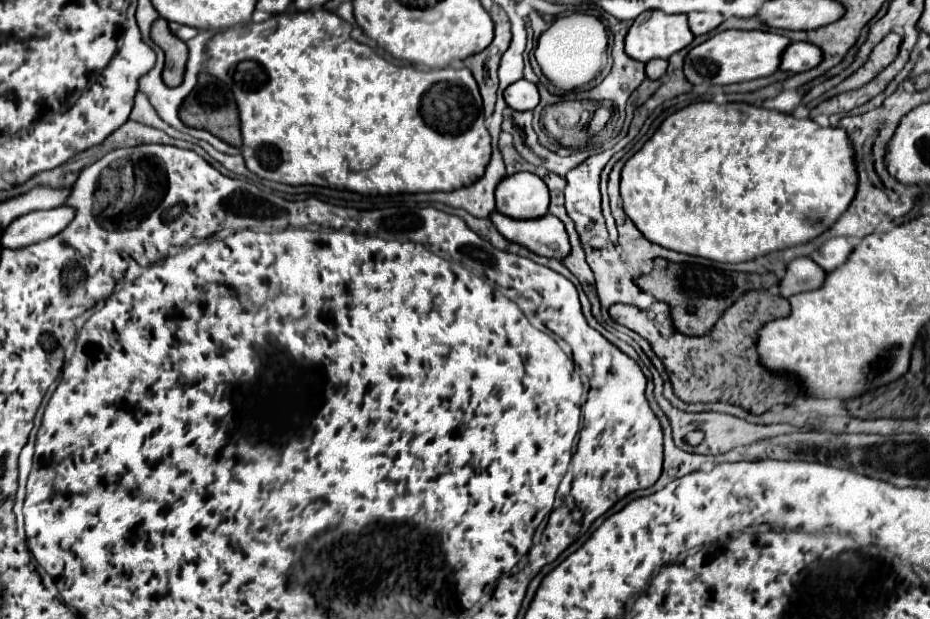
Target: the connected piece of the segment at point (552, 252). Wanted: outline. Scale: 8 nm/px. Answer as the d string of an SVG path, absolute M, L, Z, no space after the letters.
M493 213L491 221L505 239L527 247L531 253L559 261L563 261L571 253L567 231L555 215L517 221L501 213Z

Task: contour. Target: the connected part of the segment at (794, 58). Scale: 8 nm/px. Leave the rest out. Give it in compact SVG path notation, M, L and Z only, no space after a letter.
M789 43L781 55L779 69L801 73L813 69L817 63L821 63L821 51L817 51L817 47L811 43Z

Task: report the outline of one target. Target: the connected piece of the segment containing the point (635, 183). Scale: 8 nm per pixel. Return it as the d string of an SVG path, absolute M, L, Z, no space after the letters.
M697 101L669 115L661 123L661 127L653 133L653 137L625 163L621 171L621 199L623 199L623 209L629 215L629 219L651 243L657 243L677 253L713 259L719 263L743 263L743 261L751 261L755 257L761 257L773 251L781 251L787 247L813 241L815 237L825 233L841 217L841 213L851 205L857 193L857 181L859 181L859 175L857 175L855 151L851 147L849 135L841 127L821 127L811 119L795 119L793 115L749 105L749 103L717 105L713 101Z

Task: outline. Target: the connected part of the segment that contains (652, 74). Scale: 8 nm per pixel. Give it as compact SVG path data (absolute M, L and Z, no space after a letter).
M653 59L645 65L645 73L649 79L661 79L665 75L665 71L667 71L667 61L663 61L663 59Z

